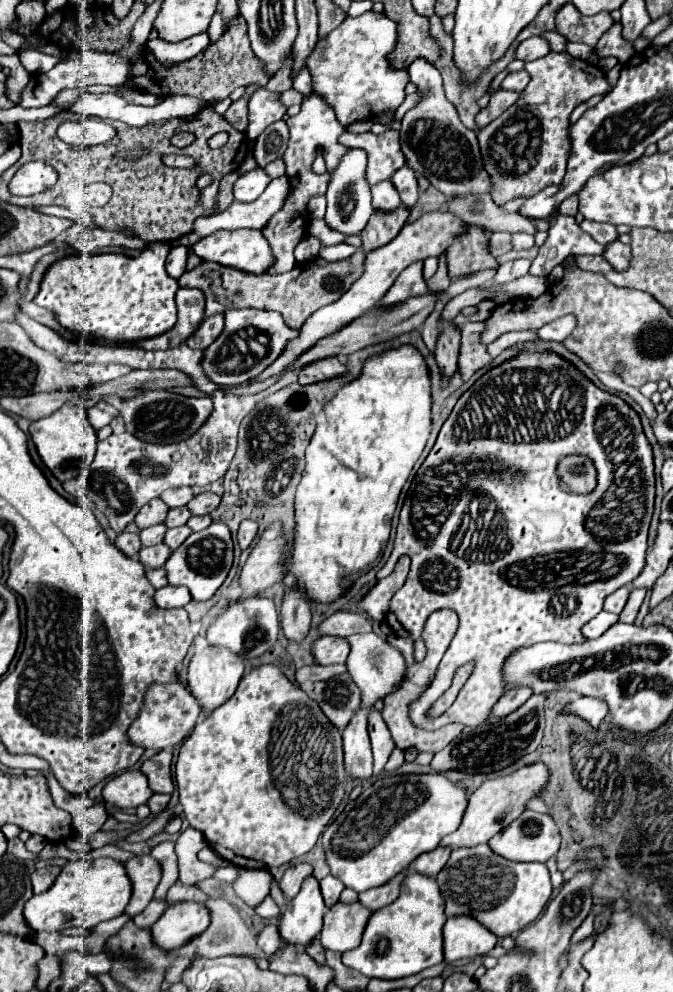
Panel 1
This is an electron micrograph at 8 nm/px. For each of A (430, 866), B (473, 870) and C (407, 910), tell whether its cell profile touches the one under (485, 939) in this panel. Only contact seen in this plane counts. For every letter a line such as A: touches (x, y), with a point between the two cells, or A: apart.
A: apart
B: touches (478, 921)
C: touches (443, 938)

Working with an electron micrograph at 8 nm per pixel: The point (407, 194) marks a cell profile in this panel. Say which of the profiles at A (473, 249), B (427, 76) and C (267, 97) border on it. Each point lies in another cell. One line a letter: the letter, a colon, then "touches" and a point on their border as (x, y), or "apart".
A: apart
B: touches (411, 170)
C: apart

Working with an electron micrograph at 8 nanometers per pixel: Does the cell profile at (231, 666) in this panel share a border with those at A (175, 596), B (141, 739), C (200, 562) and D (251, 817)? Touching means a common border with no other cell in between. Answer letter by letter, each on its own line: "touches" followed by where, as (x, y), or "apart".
A: apart
B: touches (190, 692)
C: apart
D: touches (230, 696)

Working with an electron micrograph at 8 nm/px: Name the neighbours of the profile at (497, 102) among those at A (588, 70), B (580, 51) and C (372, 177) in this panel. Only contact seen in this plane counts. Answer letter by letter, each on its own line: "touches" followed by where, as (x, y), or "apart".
A: touches (502, 114)
B: apart
C: apart

